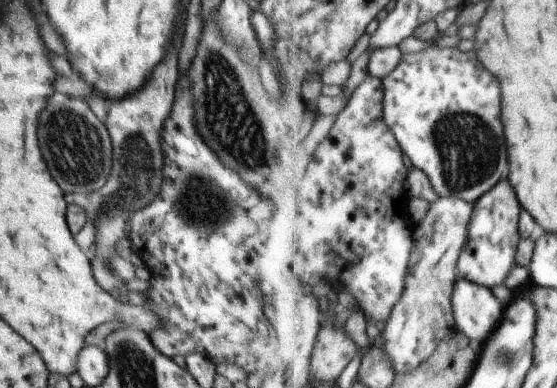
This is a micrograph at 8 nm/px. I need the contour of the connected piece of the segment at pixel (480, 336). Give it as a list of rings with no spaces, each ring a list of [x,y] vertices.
[[[459,278],[454,291],[454,313],[459,329],[481,347],[500,329],[506,305],[486,285]]]

